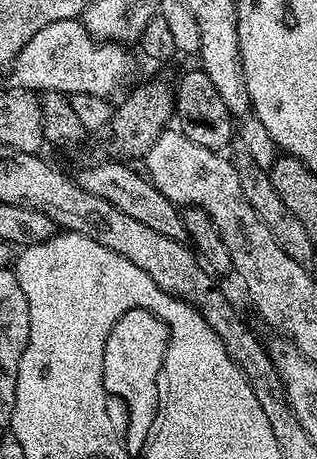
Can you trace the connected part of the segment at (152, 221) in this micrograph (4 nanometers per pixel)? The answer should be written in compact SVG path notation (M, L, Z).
M106 160L107 163L93 165L90 169L85 169L76 174L76 179L83 189L88 190L95 197L104 198L111 204L117 205L123 213L129 217L135 217L141 225L146 225L149 229L156 230L161 236L169 237L171 240L186 242L188 240L185 233L183 217L176 204L173 204L160 190L152 185L142 172L135 172L123 161Z

